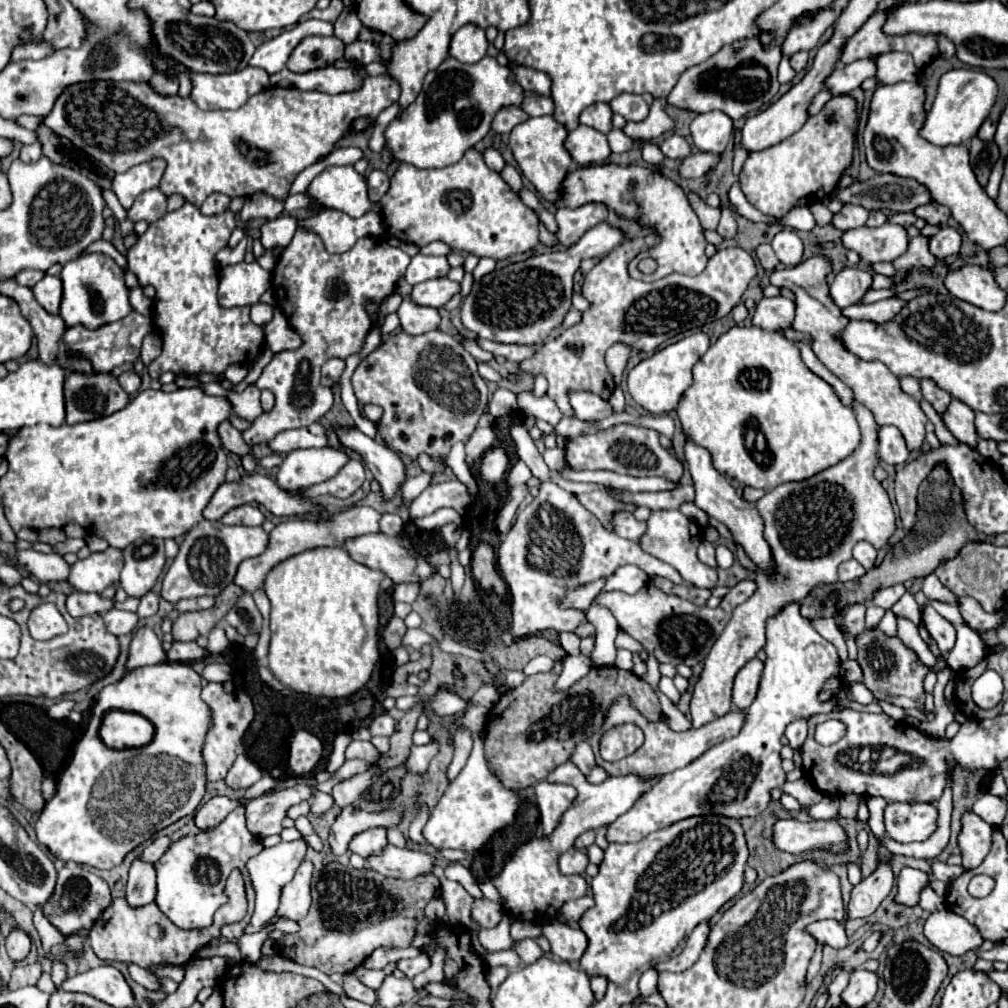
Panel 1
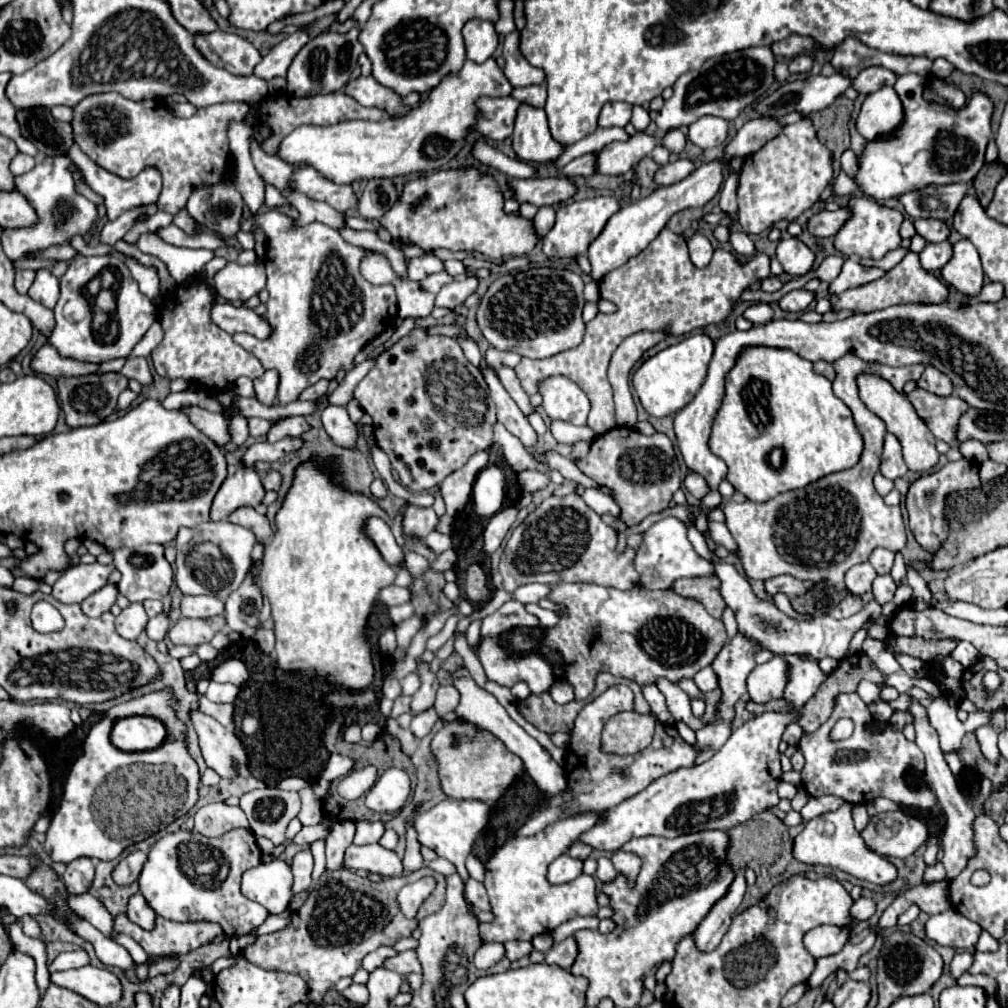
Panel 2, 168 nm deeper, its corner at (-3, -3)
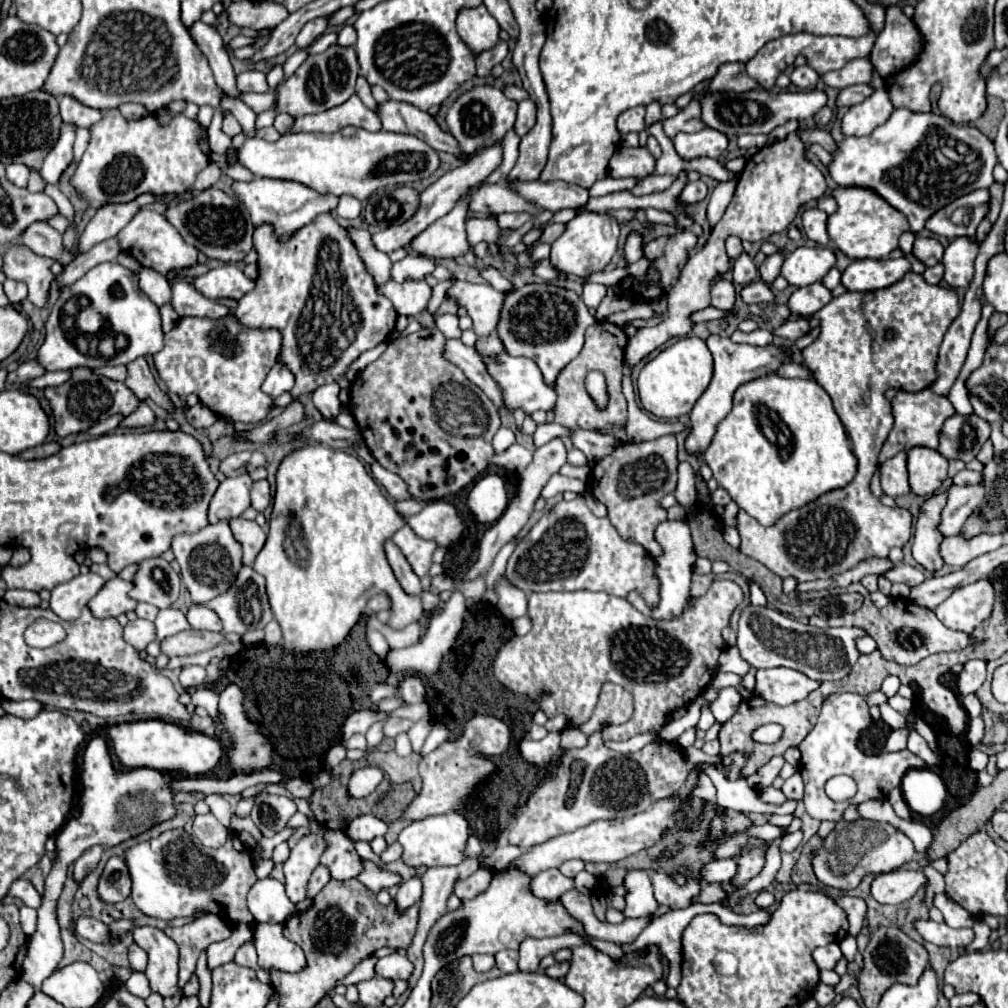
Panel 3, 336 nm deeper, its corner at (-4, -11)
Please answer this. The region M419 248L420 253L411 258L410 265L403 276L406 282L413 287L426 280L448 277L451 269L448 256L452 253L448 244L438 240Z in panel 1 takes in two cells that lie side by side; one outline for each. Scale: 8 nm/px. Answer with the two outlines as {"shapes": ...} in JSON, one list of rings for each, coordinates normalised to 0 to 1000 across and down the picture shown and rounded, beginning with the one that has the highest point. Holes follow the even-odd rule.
{"shapes":[[[[431,239],[428,240],[427,242],[423,242],[423,244],[418,244],[417,246],[417,252],[421,252],[422,254],[424,253],[435,253],[435,254],[442,254],[444,255],[445,252],[448,251],[447,246],[444,244],[444,242],[440,242],[439,240]]],[[[416,251],[408,256],[407,263],[400,275],[410,285],[412,282],[417,282],[423,278],[444,275],[446,267],[444,255],[438,253],[422,254]]]]}

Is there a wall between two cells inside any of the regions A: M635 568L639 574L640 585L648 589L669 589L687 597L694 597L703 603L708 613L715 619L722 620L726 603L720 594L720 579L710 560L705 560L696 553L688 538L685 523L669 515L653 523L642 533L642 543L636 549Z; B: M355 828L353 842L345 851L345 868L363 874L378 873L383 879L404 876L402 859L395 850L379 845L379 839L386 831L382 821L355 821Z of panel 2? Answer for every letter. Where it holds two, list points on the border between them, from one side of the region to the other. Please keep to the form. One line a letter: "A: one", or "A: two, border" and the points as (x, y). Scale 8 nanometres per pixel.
A: two, border (714, 574), (682, 577), (671, 587)
B: two, border (351, 842), (355, 844), (378, 842)

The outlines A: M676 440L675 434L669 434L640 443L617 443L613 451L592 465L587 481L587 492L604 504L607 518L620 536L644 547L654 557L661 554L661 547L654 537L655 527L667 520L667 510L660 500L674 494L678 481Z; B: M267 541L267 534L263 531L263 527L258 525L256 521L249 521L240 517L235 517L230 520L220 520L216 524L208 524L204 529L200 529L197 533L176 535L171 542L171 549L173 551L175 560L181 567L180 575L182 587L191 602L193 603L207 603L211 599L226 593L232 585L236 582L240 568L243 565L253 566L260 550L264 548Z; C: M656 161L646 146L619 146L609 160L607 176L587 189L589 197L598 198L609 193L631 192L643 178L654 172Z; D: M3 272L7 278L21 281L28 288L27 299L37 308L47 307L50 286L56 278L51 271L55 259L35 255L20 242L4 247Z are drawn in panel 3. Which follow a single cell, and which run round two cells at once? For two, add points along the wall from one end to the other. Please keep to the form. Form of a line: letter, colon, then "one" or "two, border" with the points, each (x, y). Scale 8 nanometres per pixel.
A: one
B: two, border (229, 520), (229, 529), (241, 544), (241, 561), (243, 564)
C: two, border (607, 176), (636, 176), (642, 178)
D: one

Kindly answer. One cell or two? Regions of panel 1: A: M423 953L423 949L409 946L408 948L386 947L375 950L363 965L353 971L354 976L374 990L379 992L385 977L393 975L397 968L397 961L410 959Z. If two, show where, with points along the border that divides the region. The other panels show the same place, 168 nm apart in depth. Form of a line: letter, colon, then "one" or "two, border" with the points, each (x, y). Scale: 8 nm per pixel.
A: two, border (396, 961), (390, 961), (378, 968), (365, 968), (362, 966)

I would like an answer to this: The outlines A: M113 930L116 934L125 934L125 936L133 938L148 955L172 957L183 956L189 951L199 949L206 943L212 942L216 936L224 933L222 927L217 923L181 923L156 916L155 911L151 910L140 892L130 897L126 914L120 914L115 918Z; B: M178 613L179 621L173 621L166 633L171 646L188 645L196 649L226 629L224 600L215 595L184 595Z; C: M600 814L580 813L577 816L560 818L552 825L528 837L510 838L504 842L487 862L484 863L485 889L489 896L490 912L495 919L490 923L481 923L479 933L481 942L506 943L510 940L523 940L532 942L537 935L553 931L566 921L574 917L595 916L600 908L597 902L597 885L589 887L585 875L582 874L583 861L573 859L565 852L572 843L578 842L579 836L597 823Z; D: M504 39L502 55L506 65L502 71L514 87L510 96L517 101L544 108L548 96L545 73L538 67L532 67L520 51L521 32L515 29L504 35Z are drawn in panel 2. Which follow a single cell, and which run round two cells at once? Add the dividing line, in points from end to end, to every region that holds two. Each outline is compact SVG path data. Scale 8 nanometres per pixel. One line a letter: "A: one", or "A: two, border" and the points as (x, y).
A: two, border (126, 913), (126, 916), (132, 922), (146, 930), (154, 927), (156, 916)
B: two, border (179, 615), (192, 618), (206, 618), (219, 614), (223, 616)
C: two, border (564, 853), (559, 854), (548, 865), (546, 880), (551, 884), (561, 884), (581, 874)
D: two, border (545, 84), (527, 84), (514, 88)

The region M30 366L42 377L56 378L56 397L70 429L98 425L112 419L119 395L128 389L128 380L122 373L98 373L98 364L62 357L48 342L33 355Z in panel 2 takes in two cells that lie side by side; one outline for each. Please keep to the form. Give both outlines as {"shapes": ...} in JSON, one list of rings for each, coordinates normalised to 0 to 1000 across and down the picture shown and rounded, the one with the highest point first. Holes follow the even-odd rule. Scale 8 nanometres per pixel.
{"shapes":[[[[48,339],[33,352],[30,363],[42,374],[73,374],[97,369],[97,361],[62,354]]],[[[89,370],[73,374],[56,375],[56,394],[60,408],[64,412],[64,420],[69,426],[97,422],[114,413],[114,404],[118,392],[127,386],[127,377],[121,370]]]]}

